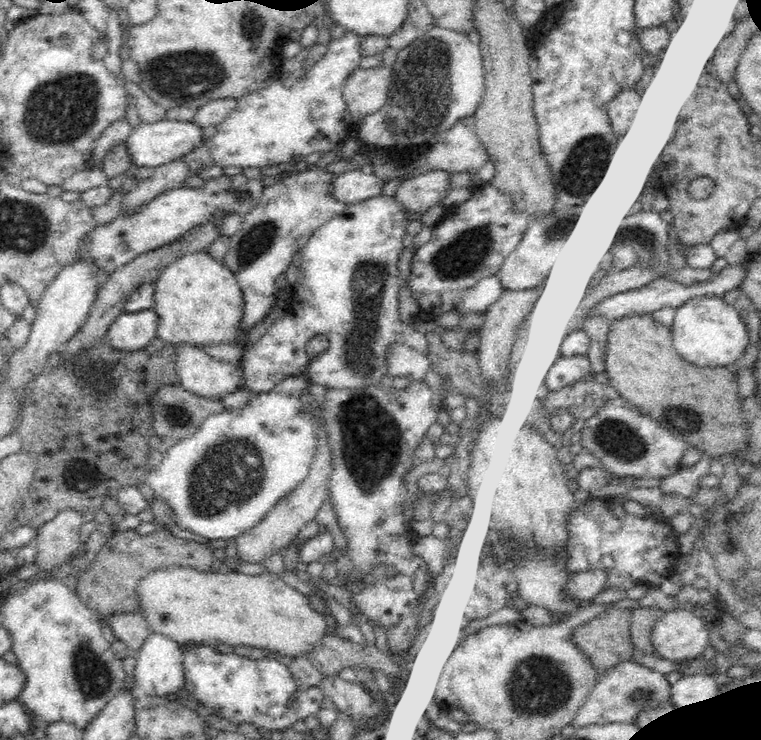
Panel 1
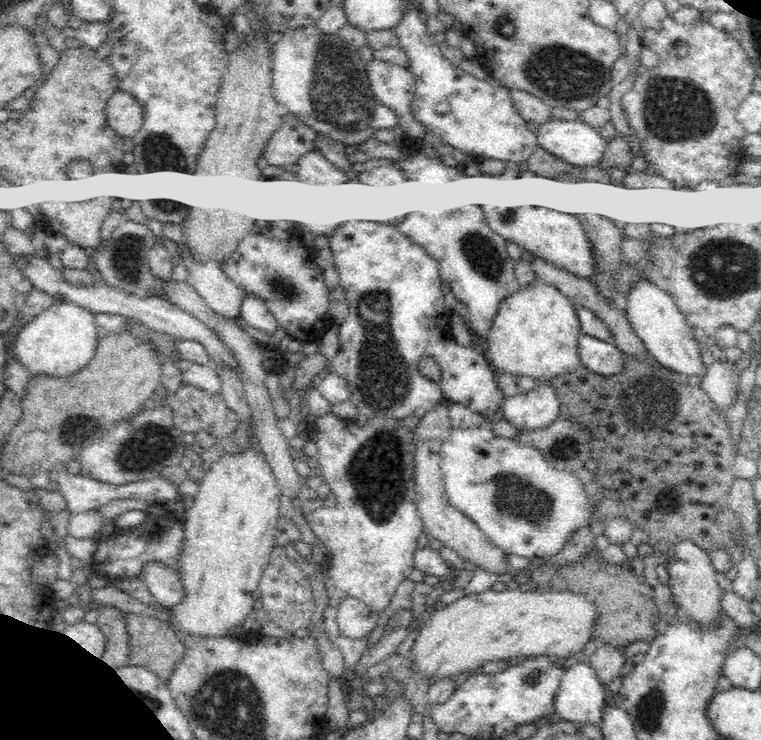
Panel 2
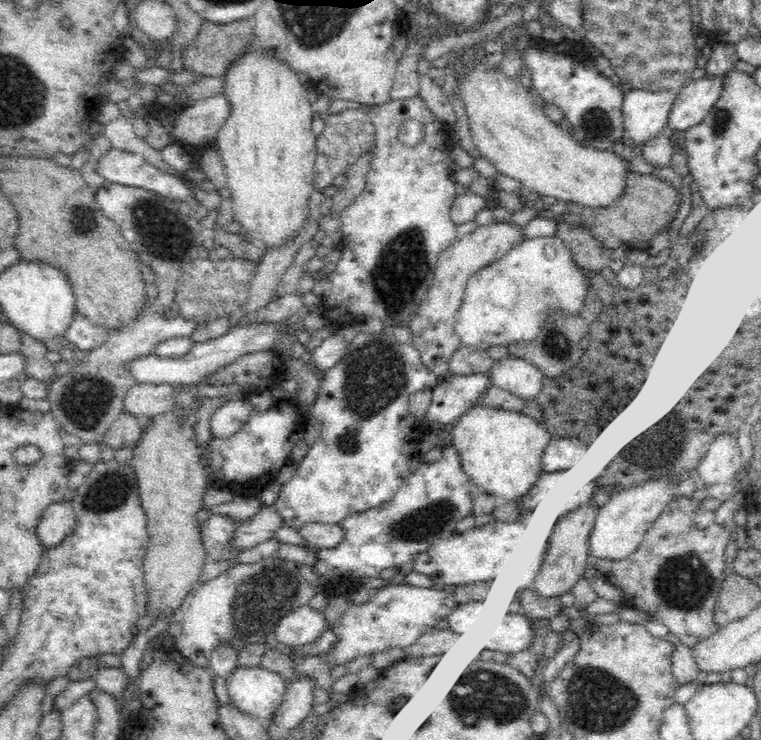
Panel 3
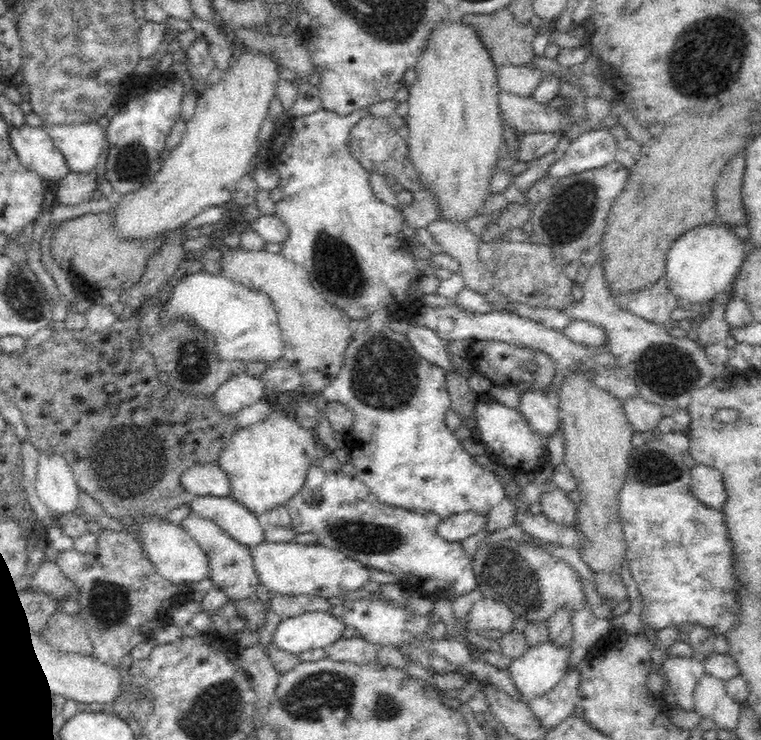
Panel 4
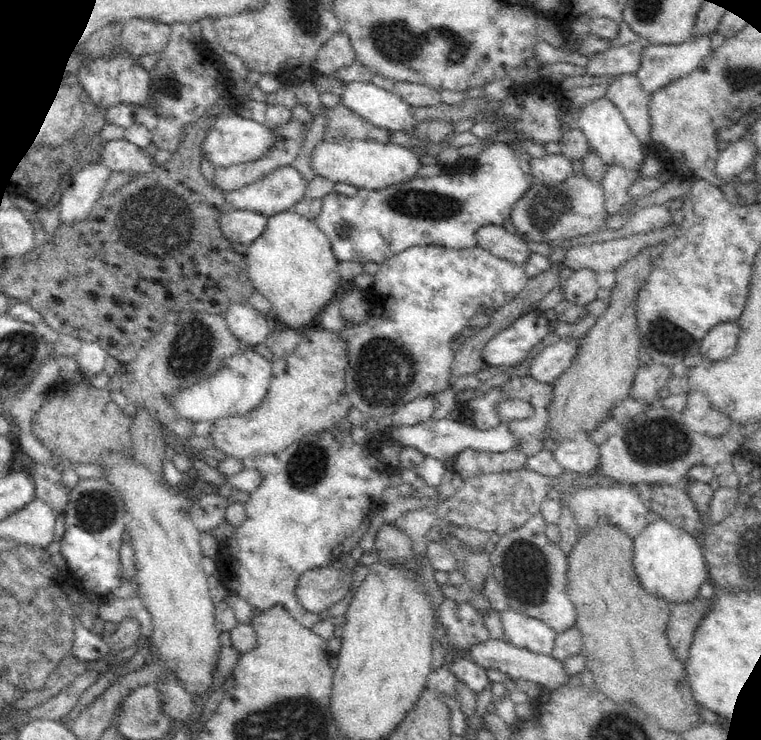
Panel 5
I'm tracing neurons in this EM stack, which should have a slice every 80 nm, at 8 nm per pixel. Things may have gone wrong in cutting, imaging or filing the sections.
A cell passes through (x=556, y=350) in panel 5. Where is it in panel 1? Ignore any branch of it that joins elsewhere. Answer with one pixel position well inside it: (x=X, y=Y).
(x=486, y=292)

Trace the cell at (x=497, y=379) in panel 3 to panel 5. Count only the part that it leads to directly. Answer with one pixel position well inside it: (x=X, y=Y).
(x=251, y=325)

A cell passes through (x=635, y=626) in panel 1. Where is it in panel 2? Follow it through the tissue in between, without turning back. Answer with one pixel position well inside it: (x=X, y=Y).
(x=111, y=622)

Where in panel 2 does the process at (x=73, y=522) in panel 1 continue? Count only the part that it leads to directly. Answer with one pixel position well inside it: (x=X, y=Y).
(x=693, y=580)

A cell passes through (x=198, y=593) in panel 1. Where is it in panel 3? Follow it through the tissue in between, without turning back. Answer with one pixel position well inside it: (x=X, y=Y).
(x=511, y=131)

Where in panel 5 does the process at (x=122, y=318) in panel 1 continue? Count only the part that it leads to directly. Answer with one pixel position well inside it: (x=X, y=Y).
(x=244, y=226)

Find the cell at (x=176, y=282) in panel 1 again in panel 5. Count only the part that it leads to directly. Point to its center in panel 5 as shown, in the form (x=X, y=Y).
(x=293, y=264)

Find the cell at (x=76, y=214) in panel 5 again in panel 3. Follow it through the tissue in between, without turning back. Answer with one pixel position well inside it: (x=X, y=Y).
(x=720, y=464)

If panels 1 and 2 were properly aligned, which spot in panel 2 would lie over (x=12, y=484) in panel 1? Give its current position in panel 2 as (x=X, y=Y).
(x=739, y=506)

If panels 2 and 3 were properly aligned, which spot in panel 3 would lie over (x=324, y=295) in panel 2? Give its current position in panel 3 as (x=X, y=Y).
(x=296, y=445)

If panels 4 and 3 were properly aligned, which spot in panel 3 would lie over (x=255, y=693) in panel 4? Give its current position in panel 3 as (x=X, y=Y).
(x=551, y=683)

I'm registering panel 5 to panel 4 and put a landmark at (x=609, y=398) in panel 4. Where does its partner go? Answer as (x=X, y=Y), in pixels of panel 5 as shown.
(x=608, y=397)

